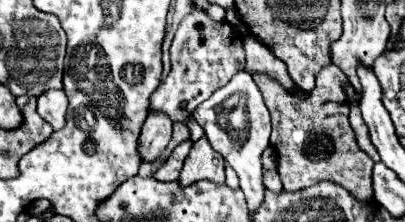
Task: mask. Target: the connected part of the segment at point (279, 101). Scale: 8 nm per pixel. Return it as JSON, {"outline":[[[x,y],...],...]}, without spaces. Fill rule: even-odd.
{"outline":[[[327,64],[319,70],[315,76],[315,88],[309,94],[323,94],[323,104],[315,98],[295,96],[269,74],[253,74],[253,80],[271,112],[271,144],[277,154],[277,172],[283,188],[297,192],[321,180],[333,180],[353,192],[357,200],[369,202],[373,198],[371,174],[375,162],[357,146],[355,134],[349,126],[349,104],[341,88],[341,82],[347,80],[347,76],[335,64]]]}

